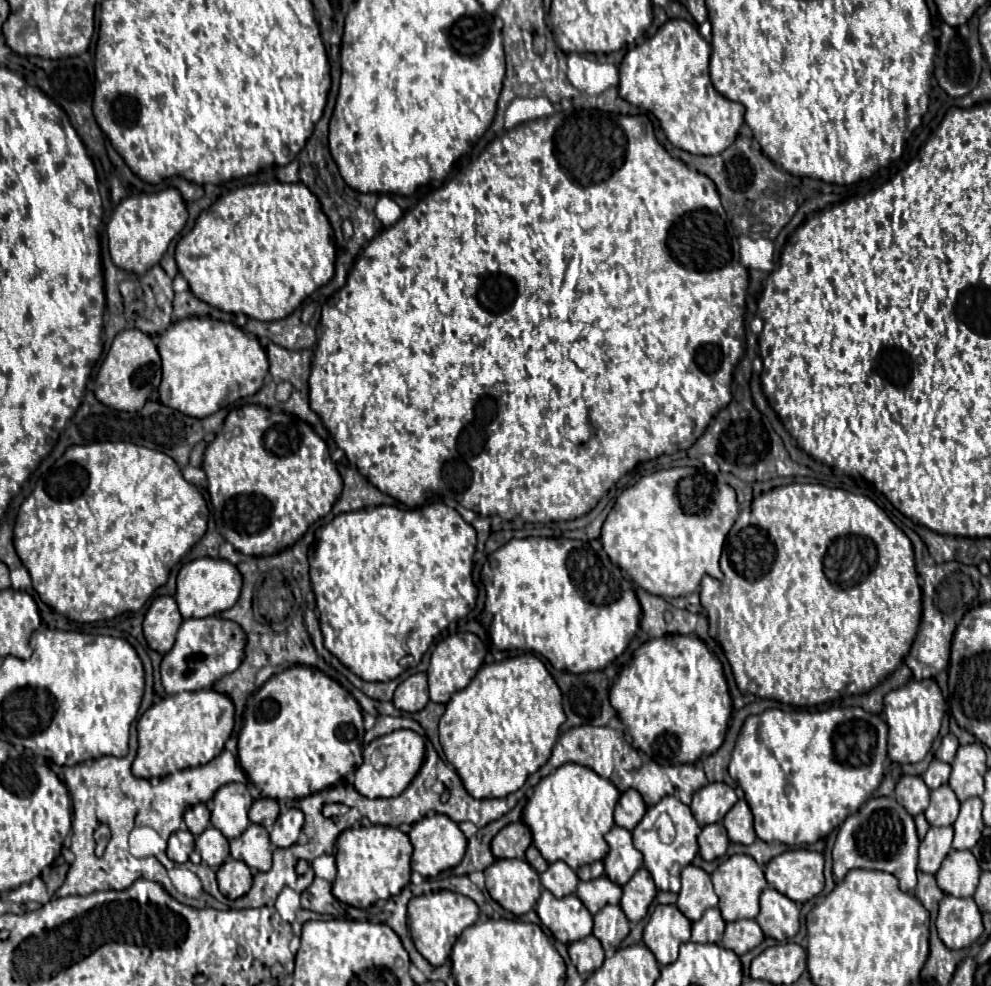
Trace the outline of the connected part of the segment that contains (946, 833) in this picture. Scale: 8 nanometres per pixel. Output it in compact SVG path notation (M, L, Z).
M931 826L919 846L919 870L935 874L951 850L951 842L953 842L951 826Z

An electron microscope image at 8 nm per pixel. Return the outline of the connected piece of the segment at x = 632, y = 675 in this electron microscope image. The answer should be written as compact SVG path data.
M665 634L641 644L633 654L631 666L611 686L611 706L617 710L631 746L657 764L687 764L713 754L723 744L733 712L723 664L697 634Z

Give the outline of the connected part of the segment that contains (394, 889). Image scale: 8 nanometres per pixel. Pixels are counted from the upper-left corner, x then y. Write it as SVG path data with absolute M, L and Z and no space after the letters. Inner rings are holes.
M361 826L349 828L341 832L337 838L337 878L333 880L333 894L337 900L355 906L355 908L369 908L375 902L371 900L371 890L377 898L391 898L399 894L411 876L411 852L413 846L409 836L403 834L399 828L393 826Z

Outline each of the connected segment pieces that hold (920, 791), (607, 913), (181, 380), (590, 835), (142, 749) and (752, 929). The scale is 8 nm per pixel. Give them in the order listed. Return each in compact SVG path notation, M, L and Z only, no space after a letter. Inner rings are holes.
M901 776L895 788L895 800L905 806L911 816L925 812L929 806L929 788L921 776Z
M605 906L595 914L593 936L603 944L603 948L611 954L619 948L623 938L629 934L629 920L623 914L621 906Z
M183 318L171 324L161 334L157 348L163 360L159 400L193 418L211 416L221 404L253 396L263 386L269 370L267 354L257 338L233 322L213 318Z
M563 764L553 774L539 780L523 810L523 822L531 828L533 844L547 862L563 860L577 870L583 864L605 858L609 846L603 836L613 828L613 808L619 794L611 780L597 776L591 768Z
M213 688L179 692L155 702L137 722L139 750L133 762L137 778L165 776L213 760L225 746L235 726L235 704L229 694Z
M735 920L729 922L723 936L723 946L733 950L737 956L753 950L763 942L763 930L755 920Z

